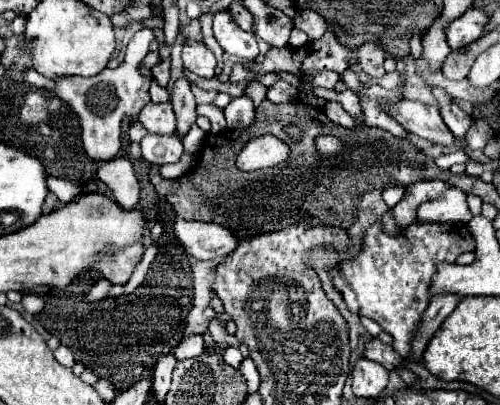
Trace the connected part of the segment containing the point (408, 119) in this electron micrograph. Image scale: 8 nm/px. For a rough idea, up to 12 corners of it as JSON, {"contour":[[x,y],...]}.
{"contour":[[399,100],[389,114],[437,146],[455,138],[435,106]]}

